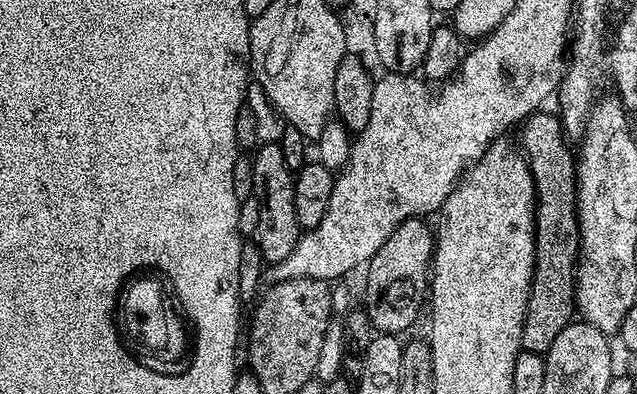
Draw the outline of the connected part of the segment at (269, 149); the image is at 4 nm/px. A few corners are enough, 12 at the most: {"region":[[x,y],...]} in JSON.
{"region":[[279,143],[261,144],[252,188],[261,204],[254,244],[282,263],[302,232],[296,179]]}

